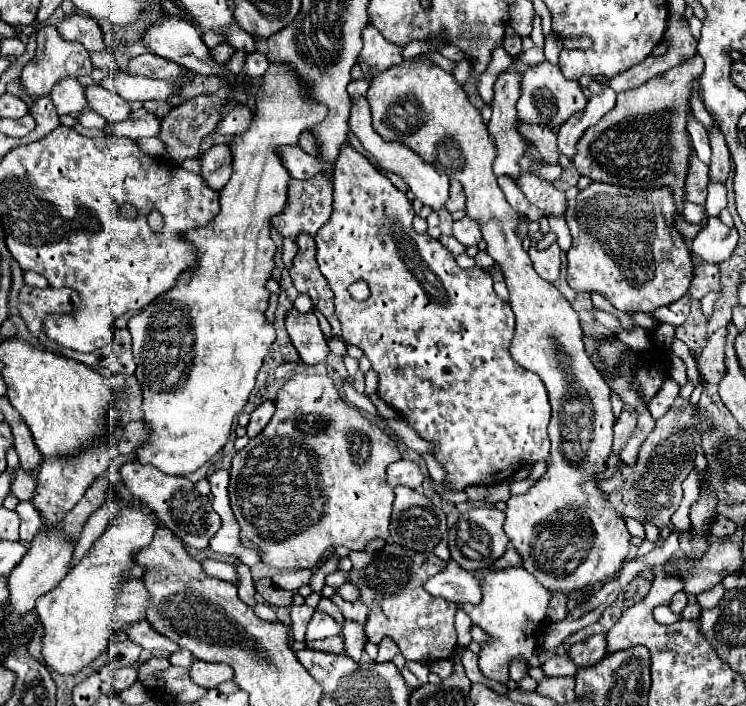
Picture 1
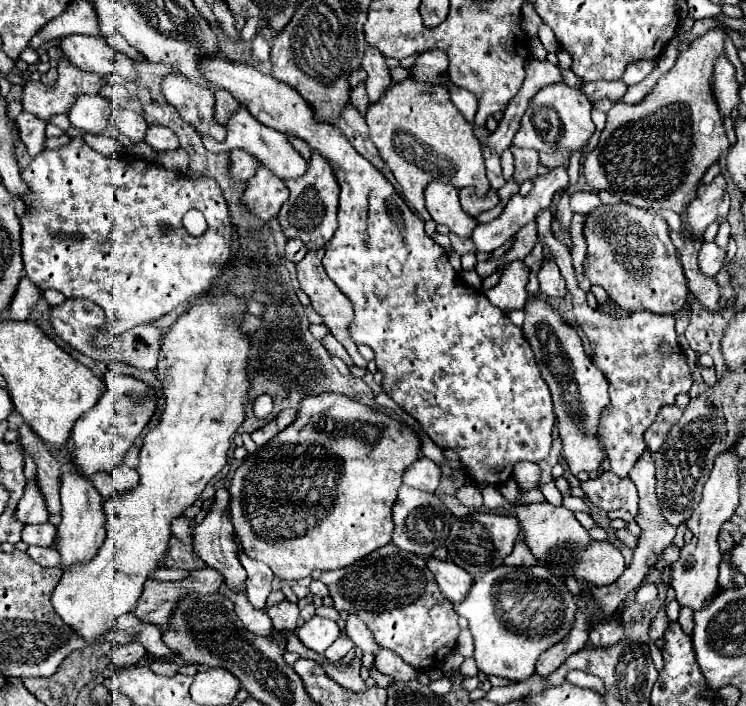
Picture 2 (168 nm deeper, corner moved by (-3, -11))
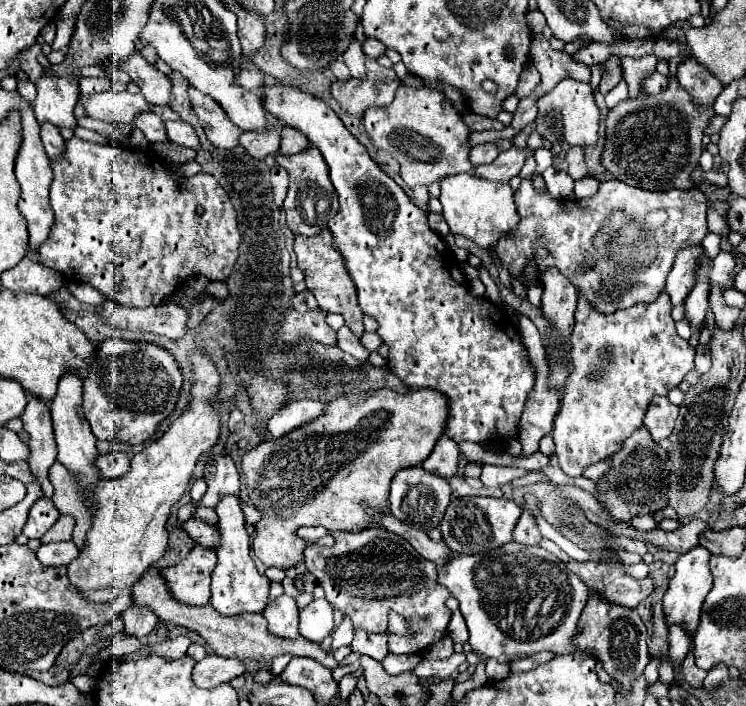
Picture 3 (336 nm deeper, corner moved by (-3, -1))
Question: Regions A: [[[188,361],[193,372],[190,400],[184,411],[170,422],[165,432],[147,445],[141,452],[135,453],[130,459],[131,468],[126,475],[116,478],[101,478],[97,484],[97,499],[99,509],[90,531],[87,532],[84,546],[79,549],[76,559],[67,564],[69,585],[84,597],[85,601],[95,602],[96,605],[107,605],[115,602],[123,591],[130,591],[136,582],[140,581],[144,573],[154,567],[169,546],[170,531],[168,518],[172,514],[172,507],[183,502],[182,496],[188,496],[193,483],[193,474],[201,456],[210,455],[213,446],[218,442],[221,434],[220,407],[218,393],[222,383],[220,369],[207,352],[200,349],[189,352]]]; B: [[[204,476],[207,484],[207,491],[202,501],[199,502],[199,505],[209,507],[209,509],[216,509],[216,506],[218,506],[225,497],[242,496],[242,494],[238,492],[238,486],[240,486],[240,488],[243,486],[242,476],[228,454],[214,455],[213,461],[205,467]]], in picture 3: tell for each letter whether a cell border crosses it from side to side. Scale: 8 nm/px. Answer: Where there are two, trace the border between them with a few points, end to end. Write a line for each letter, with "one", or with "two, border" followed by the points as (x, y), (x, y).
A: one
B: one

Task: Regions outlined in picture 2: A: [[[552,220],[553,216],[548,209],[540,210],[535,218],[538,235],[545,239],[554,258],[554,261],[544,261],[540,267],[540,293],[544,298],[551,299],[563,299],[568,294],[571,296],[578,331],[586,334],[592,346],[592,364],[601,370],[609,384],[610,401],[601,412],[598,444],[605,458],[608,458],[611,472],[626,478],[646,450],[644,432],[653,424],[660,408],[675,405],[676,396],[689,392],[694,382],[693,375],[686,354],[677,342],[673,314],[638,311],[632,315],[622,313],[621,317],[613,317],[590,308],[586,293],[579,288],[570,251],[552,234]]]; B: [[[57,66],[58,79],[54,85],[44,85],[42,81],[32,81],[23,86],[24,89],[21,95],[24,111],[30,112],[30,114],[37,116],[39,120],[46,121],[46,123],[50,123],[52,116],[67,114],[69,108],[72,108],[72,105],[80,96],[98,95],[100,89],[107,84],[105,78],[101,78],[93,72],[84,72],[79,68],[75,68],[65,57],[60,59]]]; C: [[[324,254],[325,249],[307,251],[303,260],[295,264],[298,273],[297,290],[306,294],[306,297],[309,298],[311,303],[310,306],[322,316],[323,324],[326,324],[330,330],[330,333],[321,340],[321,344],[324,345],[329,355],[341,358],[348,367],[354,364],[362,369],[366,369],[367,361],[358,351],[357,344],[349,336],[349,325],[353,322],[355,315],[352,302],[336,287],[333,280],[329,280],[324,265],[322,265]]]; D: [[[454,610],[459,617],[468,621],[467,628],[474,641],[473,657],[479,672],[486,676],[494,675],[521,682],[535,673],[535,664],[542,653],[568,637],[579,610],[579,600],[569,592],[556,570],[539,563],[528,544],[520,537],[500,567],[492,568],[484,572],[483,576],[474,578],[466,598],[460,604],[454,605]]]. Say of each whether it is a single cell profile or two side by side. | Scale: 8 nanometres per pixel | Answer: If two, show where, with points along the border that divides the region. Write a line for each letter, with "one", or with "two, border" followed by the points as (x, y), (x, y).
A: two, border (554, 260), (561, 277), (568, 293)
B: one
C: two, border (328, 333), (343, 346), (353, 363)
D: two, border (538, 563), (530, 566), (503, 564)

